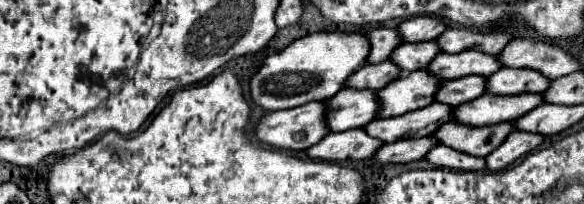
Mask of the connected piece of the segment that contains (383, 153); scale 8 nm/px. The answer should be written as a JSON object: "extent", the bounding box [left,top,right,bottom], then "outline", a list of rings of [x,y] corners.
{"extent":[376,136,438,162],"outline":[[[424,136],[424,138],[404,138],[392,144],[384,144],[376,152],[378,162],[412,162],[424,158],[434,146],[438,146],[438,138]]]}

